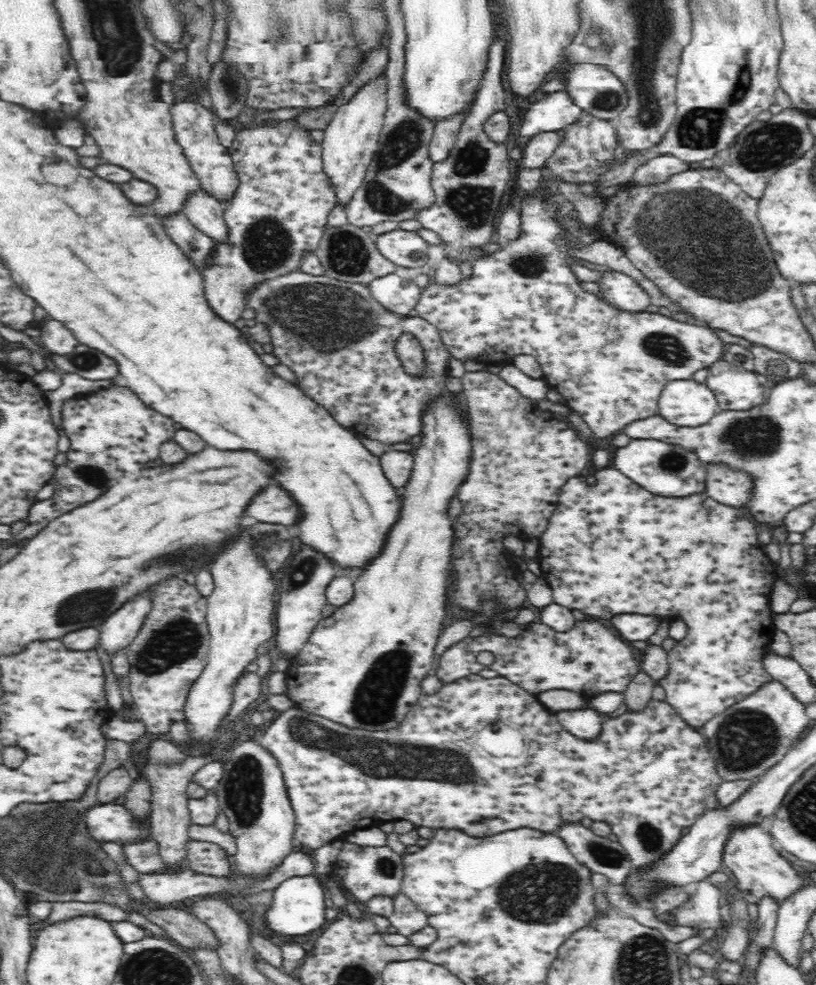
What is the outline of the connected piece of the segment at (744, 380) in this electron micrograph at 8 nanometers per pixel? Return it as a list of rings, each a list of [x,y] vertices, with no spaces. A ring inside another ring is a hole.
[[[716,360],[714,364],[709,366],[709,375],[706,382],[708,388],[717,399],[717,404],[720,410],[748,410],[754,406],[765,402],[767,386],[758,383],[758,378],[754,371],[746,371],[742,367],[724,360]]]

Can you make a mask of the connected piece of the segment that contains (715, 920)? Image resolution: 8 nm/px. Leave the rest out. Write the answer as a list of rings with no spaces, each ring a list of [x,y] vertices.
[[[708,880],[700,881],[693,886],[695,893],[687,903],[673,912],[680,926],[689,926],[698,931],[706,928],[722,930],[720,915],[720,891]]]

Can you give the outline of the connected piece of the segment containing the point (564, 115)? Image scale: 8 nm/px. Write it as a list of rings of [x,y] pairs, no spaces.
[[[566,90],[547,94],[538,104],[534,103],[528,108],[518,132],[518,142],[526,144],[541,132],[564,129],[583,113],[584,110],[574,104]]]

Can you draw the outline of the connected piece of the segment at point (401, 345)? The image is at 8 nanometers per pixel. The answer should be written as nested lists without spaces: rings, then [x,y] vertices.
[[[403,333],[396,338],[394,342],[394,351],[396,351],[396,358],[404,371],[412,377],[423,377],[426,370],[426,361],[423,348],[420,341],[409,333]]]

